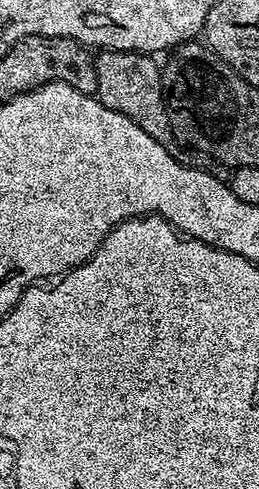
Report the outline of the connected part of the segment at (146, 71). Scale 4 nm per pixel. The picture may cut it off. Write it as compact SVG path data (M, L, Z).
M101 49L95 55L96 71L98 72L98 88L95 97L114 112L134 120L146 136L154 136L158 144L171 147L174 142L172 125L164 107L164 93L160 79L161 67L156 66L156 58L151 54L142 54L135 50Z

